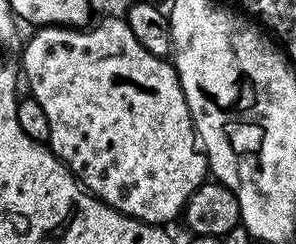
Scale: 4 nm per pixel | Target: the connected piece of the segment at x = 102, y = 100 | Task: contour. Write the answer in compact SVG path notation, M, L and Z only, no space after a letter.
M120 16L105 17L97 26L92 27L66 27L63 25L42 25L37 33L25 45L21 53L19 69L23 74L23 81L29 84L28 92L37 100L39 107L47 115L47 123L51 123L51 135L47 142L53 154L69 168L70 173L93 196L98 197L105 205L117 209L123 215L134 217L136 221L143 221L146 225L164 226L164 221L173 221L182 216L187 199L207 180L207 162L205 154L199 144L197 131L193 127L193 120L183 95L183 87L177 78L177 70L166 58L157 57L135 35L131 35L131 27Z

